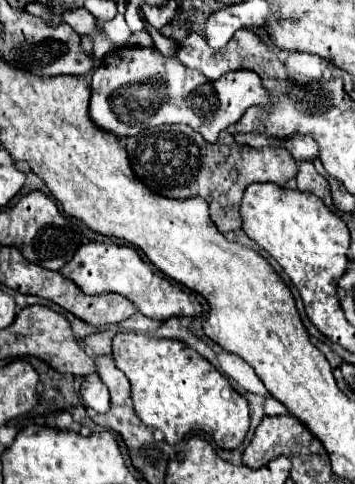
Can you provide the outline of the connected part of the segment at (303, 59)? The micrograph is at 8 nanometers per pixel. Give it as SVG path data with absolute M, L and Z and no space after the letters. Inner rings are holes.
M291 53L287 57L287 61L285 61L285 67L291 73L303 75L303 77L307 77L311 81L321 79L321 73L323 73L325 65L327 65L327 61L323 61L317 55L309 55L309 53Z

